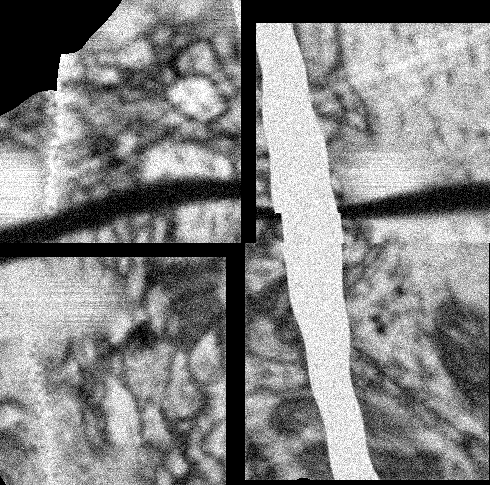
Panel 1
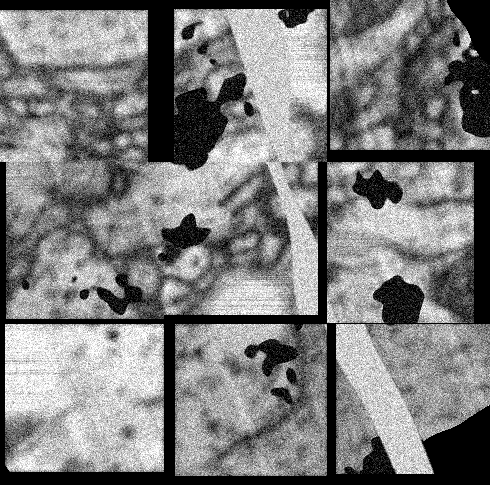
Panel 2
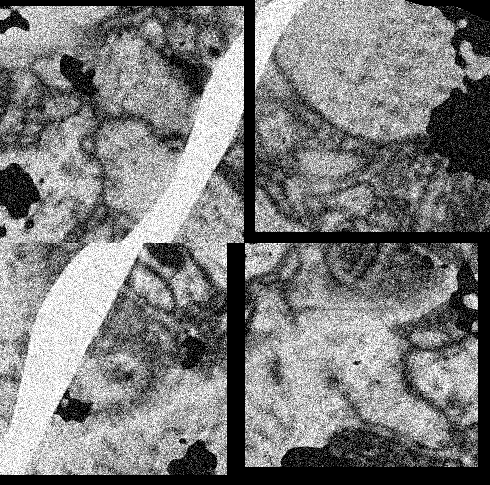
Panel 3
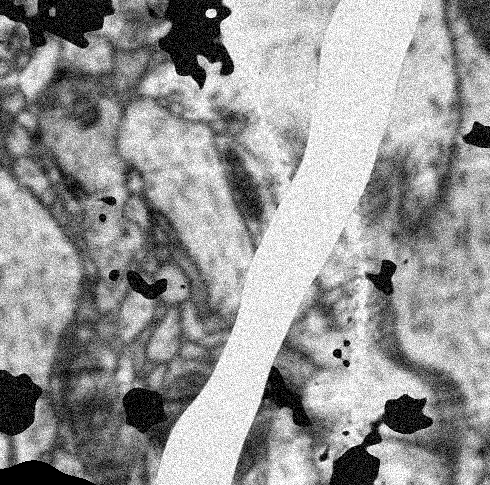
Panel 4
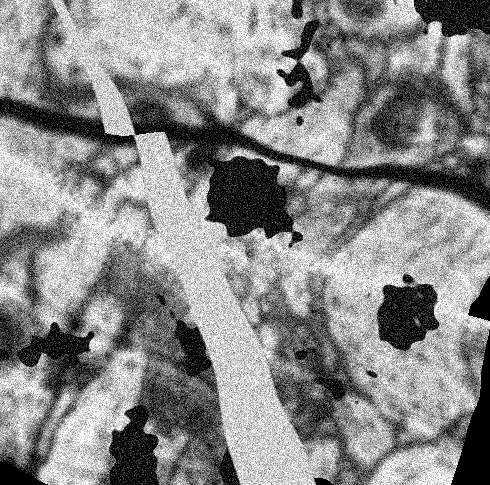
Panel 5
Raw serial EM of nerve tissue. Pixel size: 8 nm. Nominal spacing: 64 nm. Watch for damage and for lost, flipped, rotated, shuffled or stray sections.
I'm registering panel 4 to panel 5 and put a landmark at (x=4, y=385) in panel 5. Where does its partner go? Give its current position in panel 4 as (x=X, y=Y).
(x=409, y=484)

